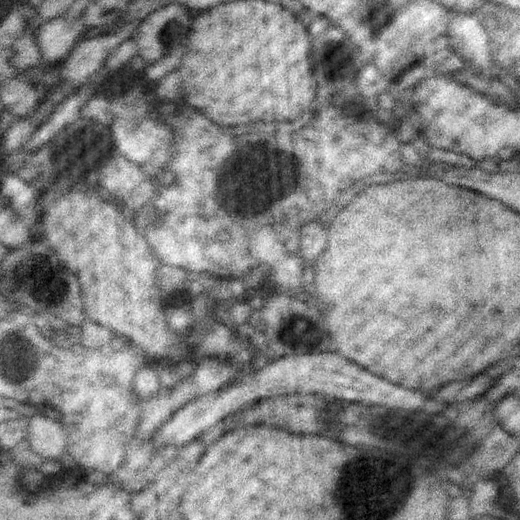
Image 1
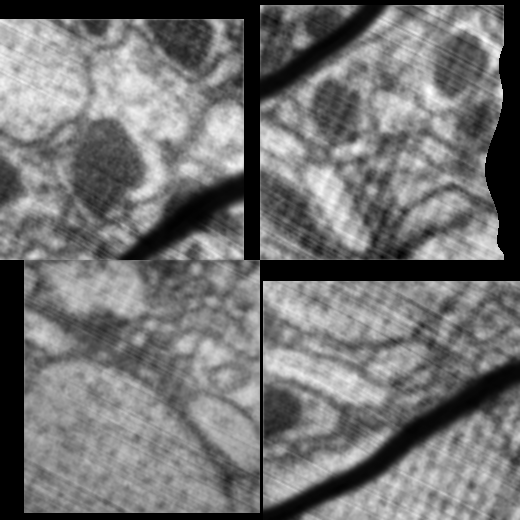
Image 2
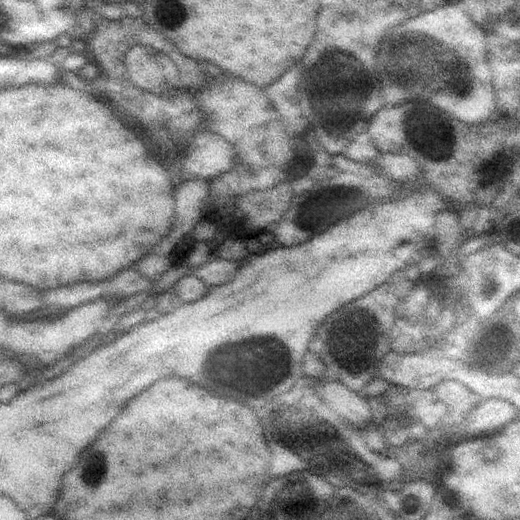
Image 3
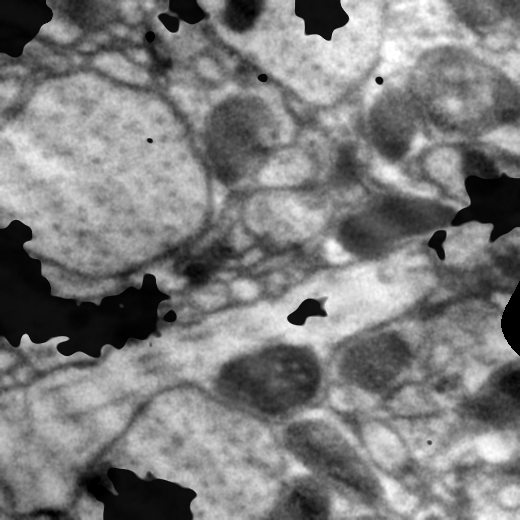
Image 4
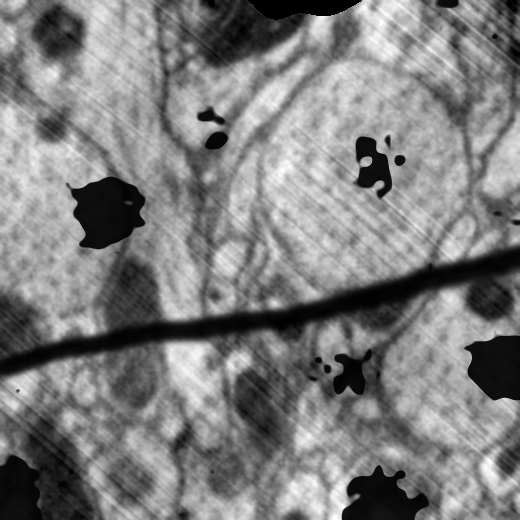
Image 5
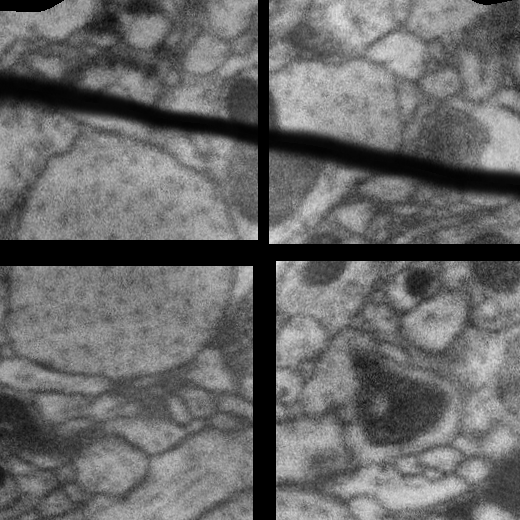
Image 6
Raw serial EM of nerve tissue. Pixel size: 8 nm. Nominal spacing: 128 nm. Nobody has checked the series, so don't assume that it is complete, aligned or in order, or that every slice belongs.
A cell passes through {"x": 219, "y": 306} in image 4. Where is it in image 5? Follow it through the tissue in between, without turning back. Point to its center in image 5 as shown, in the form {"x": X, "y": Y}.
{"x": 225, "y": 260}

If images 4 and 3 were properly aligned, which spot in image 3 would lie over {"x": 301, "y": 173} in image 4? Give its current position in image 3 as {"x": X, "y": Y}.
{"x": 253, "y": 160}

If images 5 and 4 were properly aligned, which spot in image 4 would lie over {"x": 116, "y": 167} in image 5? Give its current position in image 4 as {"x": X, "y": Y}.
{"x": 131, "y": 417}

